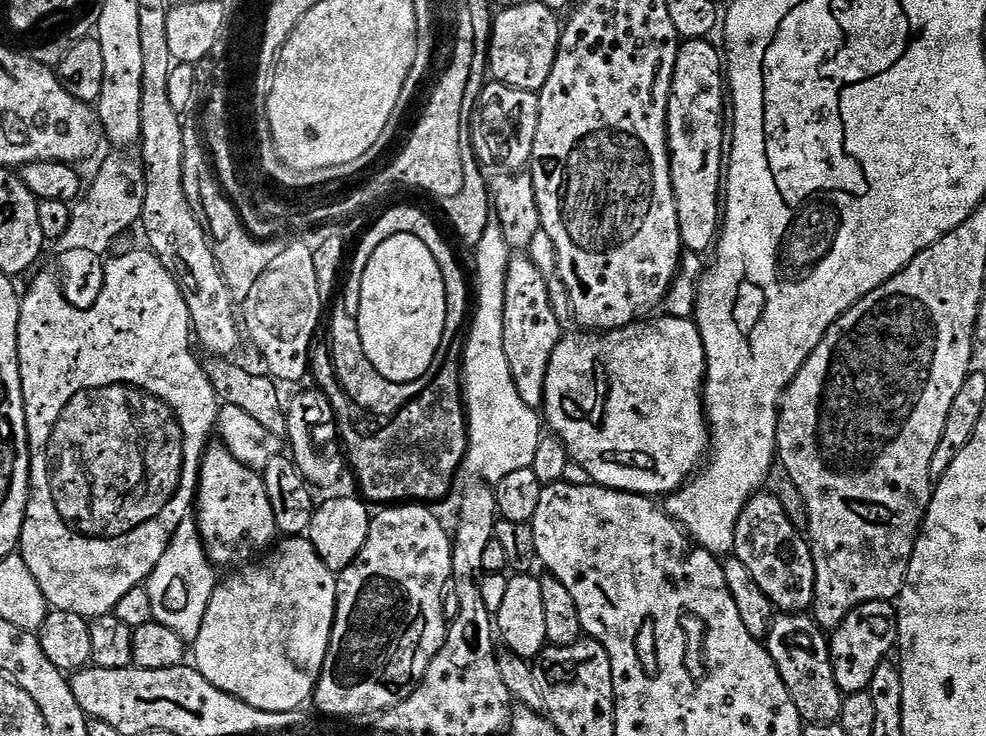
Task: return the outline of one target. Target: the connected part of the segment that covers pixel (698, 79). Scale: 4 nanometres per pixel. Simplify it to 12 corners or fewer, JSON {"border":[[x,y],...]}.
{"border":[[685,39],[668,148],[689,252],[722,228],[721,49]]}

